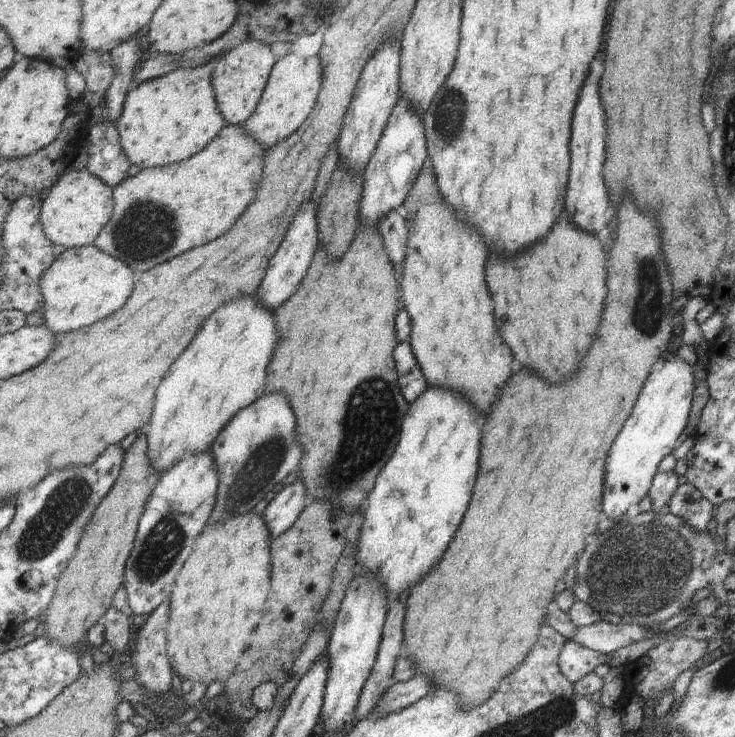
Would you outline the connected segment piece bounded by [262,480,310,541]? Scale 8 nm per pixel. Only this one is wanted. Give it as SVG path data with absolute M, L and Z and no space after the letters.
M299 480L280 490L267 504L262 516L271 531L271 540L291 530L309 503L305 484Z

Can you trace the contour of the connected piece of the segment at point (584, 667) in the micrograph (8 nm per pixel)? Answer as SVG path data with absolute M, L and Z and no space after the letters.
M567 641L560 656L560 669L571 682L577 682L586 674L592 672L595 666L605 664L609 660L609 655L599 654L589 648L579 646L577 642Z

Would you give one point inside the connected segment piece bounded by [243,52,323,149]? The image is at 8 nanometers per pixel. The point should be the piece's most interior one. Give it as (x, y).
(295, 83)

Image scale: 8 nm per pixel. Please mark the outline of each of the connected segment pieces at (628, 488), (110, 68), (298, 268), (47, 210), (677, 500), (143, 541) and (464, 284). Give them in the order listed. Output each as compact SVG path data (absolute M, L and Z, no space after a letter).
M665 356L661 367L654 367L647 376L646 381L639 391L629 413L627 420L623 423L621 430L614 438L603 464L603 490L601 490L601 502L603 502L604 518L609 520L620 520L621 516L631 504L638 502L647 494L657 466L665 456L671 455L674 450L673 445L677 436L684 432L687 418L689 418L689 408L691 406L691 394L693 394L693 372L691 365L683 362L677 356Z
M87 51L74 61L79 74L83 74L87 83L87 90L83 96L101 96L104 98L111 83L115 80L115 66L111 52Z
M312 200L305 202L301 206L301 210L297 212L295 220L291 222L291 226L287 230L287 236L283 240L283 246L279 247L275 258L271 260L271 270L267 270L261 288L256 292L257 300L265 308L269 308L272 311L281 308L297 292L301 282L305 280L305 276L307 276L307 272L311 268L311 263L314 261L314 256L318 249L319 229L317 212L318 206L315 206Z
M83 167L63 175L42 204L42 224L47 238L66 249L93 245L114 213L114 188Z
M689 483L679 485L667 502L667 510L681 518L689 528L705 531L707 523L713 518L715 507L701 496Z
M211 452L193 454L187 460L181 460L175 468L162 473L139 523L137 540L126 564L124 585L134 614L151 614L169 598L177 574L191 556L199 534L211 520L219 484L217 464Z
M428 162L424 165L407 202L403 206L409 230L409 246L405 270L400 277L401 295L406 311L413 320L411 336L412 350L419 360L428 386L445 386L457 394L463 394L471 404L479 402L481 410L491 408L499 398L501 388L513 374L511 348L503 342L495 324L495 302L487 288L485 268L489 260L489 246L479 230L463 222L447 200L441 196L434 166Z

